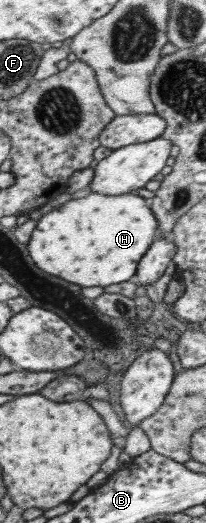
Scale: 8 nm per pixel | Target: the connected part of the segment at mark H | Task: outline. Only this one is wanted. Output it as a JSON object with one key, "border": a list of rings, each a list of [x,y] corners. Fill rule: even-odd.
{"border":[[[87,191],[73,195],[37,220],[25,246],[42,272],[82,288],[104,288],[126,282],[136,272],[140,256],[148,251],[156,236],[157,222],[148,201],[135,192],[106,196]]]}

